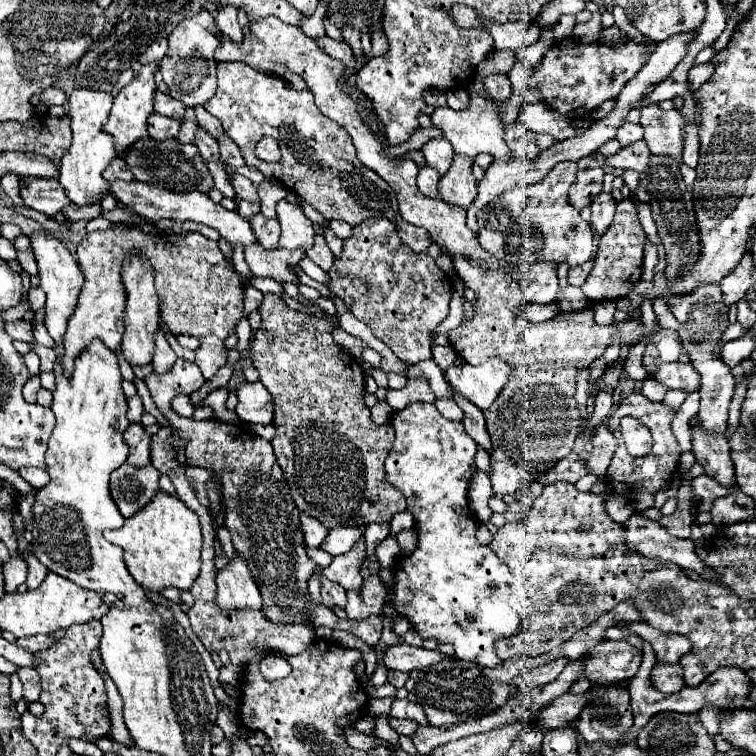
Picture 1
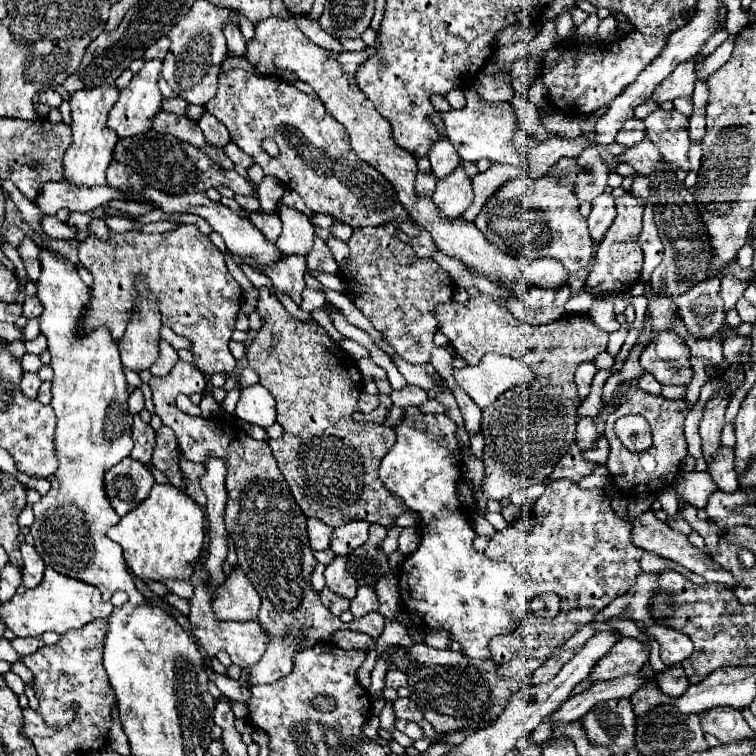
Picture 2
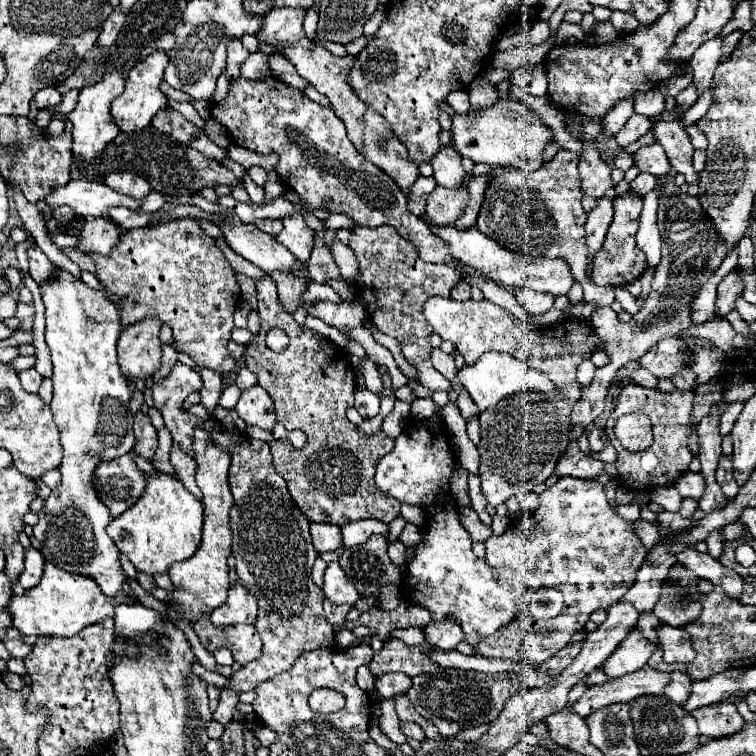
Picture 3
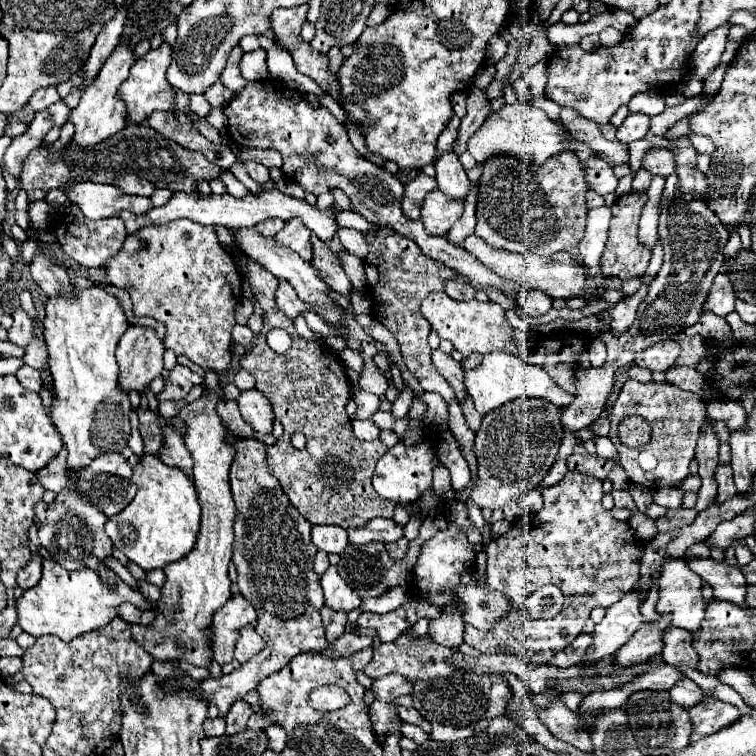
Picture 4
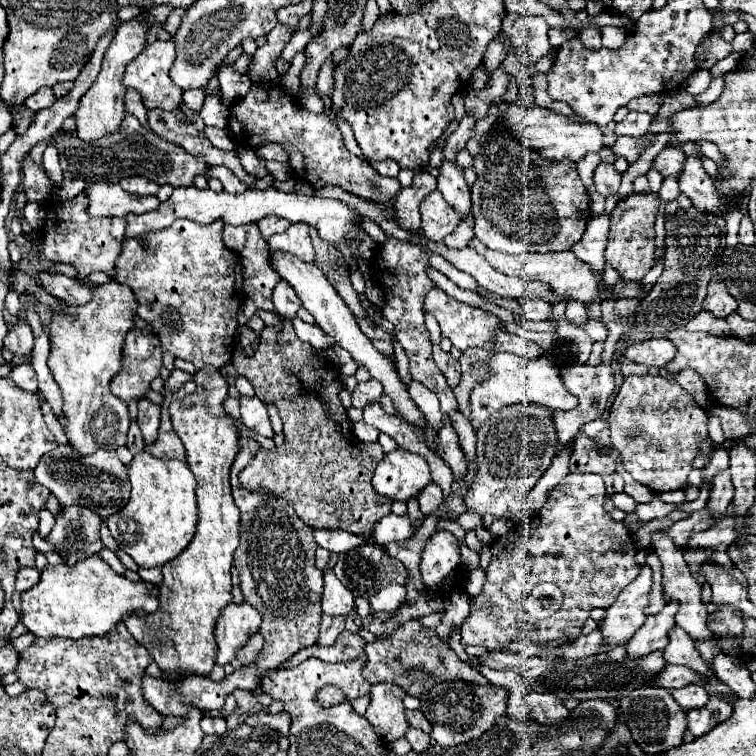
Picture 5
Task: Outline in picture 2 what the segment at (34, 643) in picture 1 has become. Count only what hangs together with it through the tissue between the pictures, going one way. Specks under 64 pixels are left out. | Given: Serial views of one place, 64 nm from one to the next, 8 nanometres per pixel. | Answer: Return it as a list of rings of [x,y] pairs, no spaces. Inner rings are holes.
[[[14,638],[12,640],[12,646],[18,650],[18,652],[22,652],[22,656],[28,656],[28,654],[32,654],[32,652],[36,652],[38,648],[42,648],[44,646],[44,642],[42,642],[42,638]]]

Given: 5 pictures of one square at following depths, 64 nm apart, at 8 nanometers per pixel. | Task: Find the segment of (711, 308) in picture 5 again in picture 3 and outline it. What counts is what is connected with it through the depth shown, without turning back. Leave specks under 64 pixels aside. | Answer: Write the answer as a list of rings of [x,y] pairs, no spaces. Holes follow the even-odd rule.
[[[730,272],[718,286],[718,316],[728,314],[734,308],[734,302],[742,296],[744,282],[738,272]]]

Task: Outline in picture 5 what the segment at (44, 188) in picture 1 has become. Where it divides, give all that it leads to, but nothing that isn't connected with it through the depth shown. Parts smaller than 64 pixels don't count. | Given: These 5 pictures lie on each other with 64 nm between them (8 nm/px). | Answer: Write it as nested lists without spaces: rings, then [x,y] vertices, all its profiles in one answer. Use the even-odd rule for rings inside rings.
[[[96,182],[84,188],[88,196],[88,214],[92,218],[98,216],[126,216],[128,212],[144,214],[158,208],[156,196],[134,196],[120,188],[120,184]]]

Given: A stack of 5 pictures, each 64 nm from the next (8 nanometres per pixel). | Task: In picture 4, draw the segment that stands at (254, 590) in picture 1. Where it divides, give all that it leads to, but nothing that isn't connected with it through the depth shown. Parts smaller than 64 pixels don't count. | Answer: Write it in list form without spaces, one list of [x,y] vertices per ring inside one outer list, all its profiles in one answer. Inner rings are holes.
[[[240,592],[232,594],[232,598],[212,616],[212,630],[216,634],[214,638],[214,660],[216,662],[232,662],[234,660],[234,642],[236,642],[236,632],[242,626],[254,626],[256,624],[256,610],[252,608],[252,602],[246,600]]]

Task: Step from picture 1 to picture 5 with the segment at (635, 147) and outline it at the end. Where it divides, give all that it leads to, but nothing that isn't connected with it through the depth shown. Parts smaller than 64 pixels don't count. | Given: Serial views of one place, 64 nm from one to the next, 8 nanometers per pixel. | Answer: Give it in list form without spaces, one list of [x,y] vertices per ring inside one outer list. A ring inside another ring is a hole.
[[[666,146],[654,160],[652,168],[662,176],[680,176],[680,164],[684,162],[684,152],[674,146]]]

